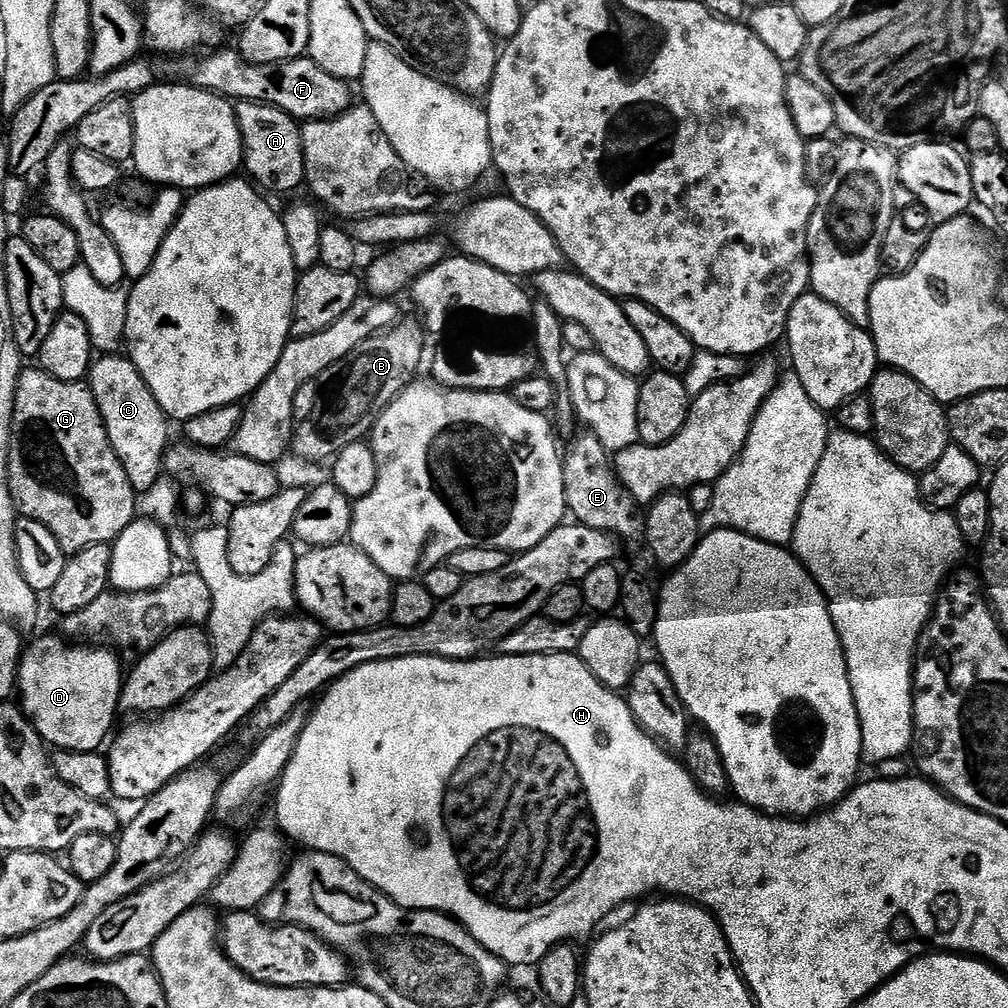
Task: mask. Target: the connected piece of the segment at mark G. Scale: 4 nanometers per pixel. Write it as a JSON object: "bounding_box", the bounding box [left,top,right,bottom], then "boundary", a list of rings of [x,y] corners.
{"bounding_box":[6,366,138,554],"boundary":[[[39,366],[25,367],[18,378],[12,433],[7,441],[6,475],[17,513],[23,519],[42,522],[58,538],[65,554],[81,552],[86,546],[112,544],[137,519],[138,493],[130,486],[130,478],[126,478],[126,470],[110,446],[98,402],[87,383],[62,382]]]}

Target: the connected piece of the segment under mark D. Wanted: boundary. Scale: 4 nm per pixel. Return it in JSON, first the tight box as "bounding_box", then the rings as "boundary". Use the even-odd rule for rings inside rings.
{"bounding_box":[19,636,122,752],"boundary":[[[40,636],[21,651],[19,703],[45,745],[53,744],[53,749],[66,752],[97,751],[99,744],[109,739],[118,713],[122,672],[120,676],[117,653],[104,646],[85,646],[56,636]]]}

